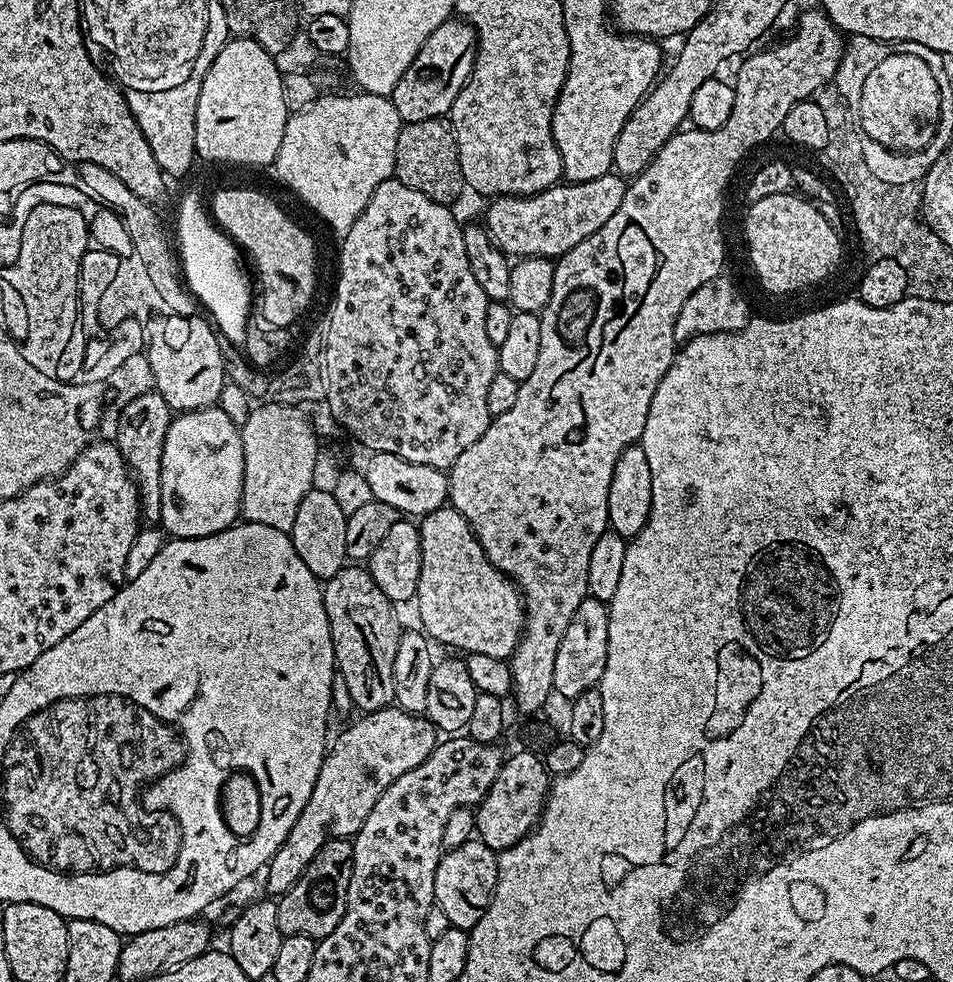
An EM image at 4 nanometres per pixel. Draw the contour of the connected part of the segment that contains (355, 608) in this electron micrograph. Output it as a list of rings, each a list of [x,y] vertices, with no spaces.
[[[346,566],[338,570],[338,574],[334,574],[323,585],[323,589],[326,618],[330,622],[330,634],[334,642],[336,671],[342,673],[355,707],[361,713],[389,707],[394,701],[394,653],[398,651],[398,638],[402,631],[400,620],[396,617],[397,605],[386,598],[382,590],[378,590],[378,582],[374,582],[364,566]]]

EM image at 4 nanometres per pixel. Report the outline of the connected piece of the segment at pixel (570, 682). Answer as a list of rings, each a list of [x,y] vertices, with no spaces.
[[[585,596],[582,606],[574,610],[574,618],[570,618],[570,626],[566,626],[566,634],[562,634],[562,643],[558,645],[558,655],[554,657],[552,690],[557,697],[565,696],[565,701],[571,702],[578,694],[599,685],[606,670],[606,646],[609,638],[607,603],[595,600],[593,596]]]

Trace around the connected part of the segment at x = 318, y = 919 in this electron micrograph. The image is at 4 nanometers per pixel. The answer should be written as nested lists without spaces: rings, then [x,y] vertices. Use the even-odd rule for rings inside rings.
[[[345,838],[326,842],[322,846],[322,850],[318,850],[318,854],[314,854],[314,862],[310,862],[310,866],[306,866],[306,870],[302,870],[302,878],[298,878],[298,882],[294,882],[294,886],[290,886],[290,890],[276,900],[278,930],[281,937],[293,936],[295,932],[301,932],[319,942],[325,936],[329,936],[334,930],[334,926],[338,926],[338,922],[342,922],[342,914],[346,910],[346,898],[350,890],[351,873],[352,840]]]

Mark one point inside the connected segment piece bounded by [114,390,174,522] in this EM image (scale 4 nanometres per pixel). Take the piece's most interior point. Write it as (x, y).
(140, 436)

